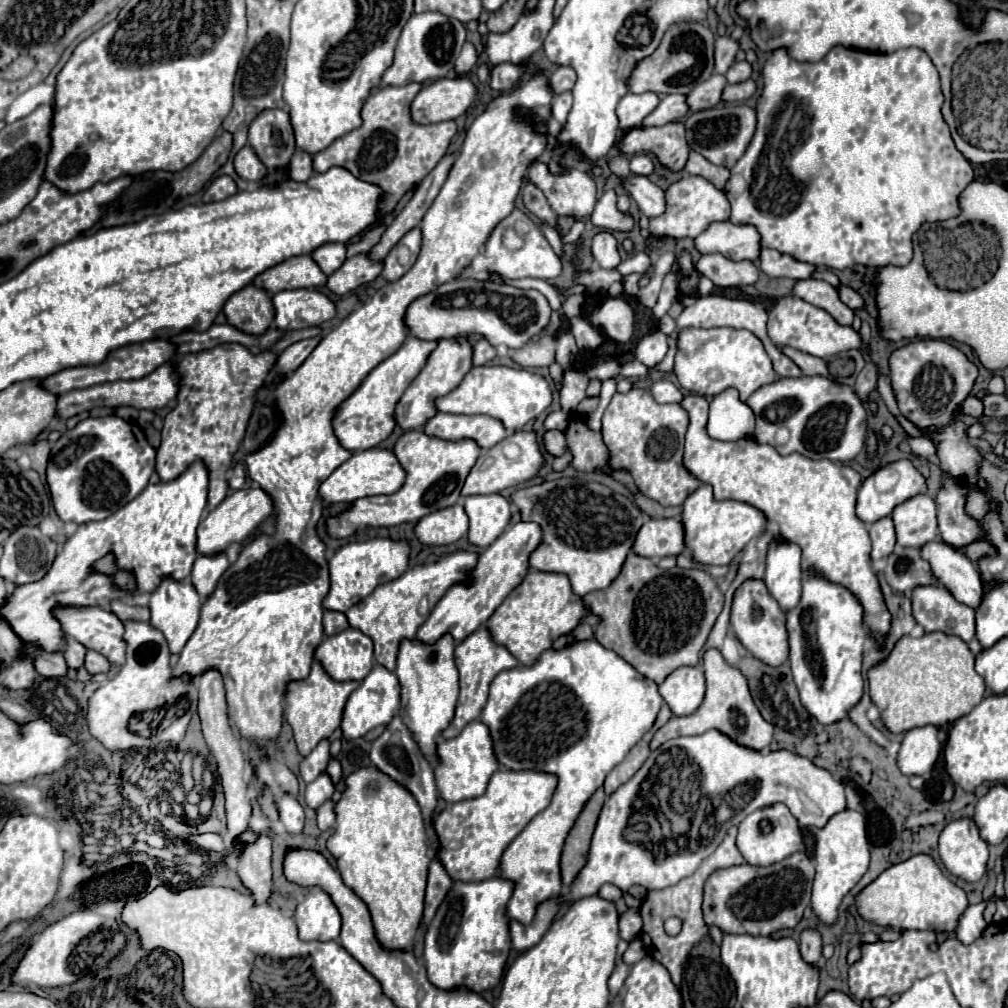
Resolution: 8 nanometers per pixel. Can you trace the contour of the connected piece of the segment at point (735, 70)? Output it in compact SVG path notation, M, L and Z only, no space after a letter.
M741 61L741 63L733 63L727 71L727 83L741 83L741 81L747 81L751 77L751 65L747 61Z

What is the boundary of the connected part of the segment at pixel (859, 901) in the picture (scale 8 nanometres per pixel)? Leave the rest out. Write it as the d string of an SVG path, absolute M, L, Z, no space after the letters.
M919 853L909 857L907 861L891 865L875 881L863 887L855 895L855 907L867 923L891 927L897 931L953 931L957 927L959 915L967 907L967 897L961 887L957 887L943 875L931 855Z

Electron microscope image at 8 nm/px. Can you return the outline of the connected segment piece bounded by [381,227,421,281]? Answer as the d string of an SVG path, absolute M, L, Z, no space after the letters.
M415 227L399 239L399 243L389 251L389 255L383 261L383 277L387 281L397 281L403 277L415 263L421 249L421 229Z

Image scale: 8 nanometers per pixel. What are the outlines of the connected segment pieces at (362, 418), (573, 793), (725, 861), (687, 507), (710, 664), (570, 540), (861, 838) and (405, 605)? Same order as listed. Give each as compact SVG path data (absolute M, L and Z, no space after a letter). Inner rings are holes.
M407 337L405 343L385 361L381 361L335 411L333 415L333 431L341 447L347 451L363 451L377 447L383 443L395 429L395 407L409 387L409 383L417 377L421 367L425 365L429 353L435 349L435 341L421 341L417 337Z
M597 639L573 641L563 649L545 649L537 661L529 667L517 665L513 669L501 671L491 681L491 691L487 705L481 713L481 721L489 727L493 753L505 769L511 771L541 771L555 775L557 787L553 791L551 803L539 815L535 815L529 825L511 841L503 851L499 877L513 883L513 895L507 903L507 917L523 925L531 923L535 907L561 893L559 857L563 851L563 841L571 831L579 811L593 795L597 787L603 785L605 775L623 761L627 751L641 741L641 737L653 727L655 717L663 705L663 697L651 679L645 679L635 671L623 657L615 651L605 649Z
M731 827L731 831L727 833L727 837L723 839L723 843L697 867L697 871L685 879L681 879L677 885L671 885L663 891L653 891L645 897L643 905L639 907L641 917L643 917L643 933L641 933L641 941L645 943L647 951L651 953L651 957L655 961L659 961L661 965L667 967L667 971L671 973L675 985L679 987L681 983L681 965L687 959L691 947L703 937L707 935L707 927L701 915L701 899L703 899L703 883L705 879L711 875L711 871L719 869L719 867L731 867L731 865L739 865L743 863L743 855L739 853L739 849L735 847L735 835L737 835L737 827ZM669 917L679 917L683 927L679 931L679 935L667 935L665 931L665 919Z
M699 485L683 503L681 523L685 531L685 549L699 565L727 565L753 537L765 531L765 515L741 501L715 501L707 485Z
M715 647L705 651L703 671L705 671L705 681L707 681L707 693L705 693L703 703L699 705L699 709L695 713L685 715L685 717L673 715L661 729L657 729L651 739L651 749L659 747L661 743L665 743L667 739L671 739L675 735L699 735L703 731L709 731L711 727L731 735L731 739L735 739L747 747L755 747L757 751L765 749L773 739L773 727L771 727L771 723L767 723L761 717L759 709L755 707L753 697L749 693L747 677L737 667L729 665L725 661L725 657L721 655L721 651Z
M561 477L519 487L511 495L511 503L519 509L521 521L533 521L543 531L539 547L529 555L529 565L537 571L567 575L579 597L605 589L619 575L635 533L645 523L645 515L629 497L587 477Z
M843 809L835 813L825 827L815 831L815 881L811 907L823 923L837 919L837 907L843 895L863 877L869 867L869 841L865 831L865 815L857 809Z
M455 551L447 557L443 557L437 563L431 565L417 565L409 571L405 571L399 579L393 579L389 583L379 585L367 599L361 599L357 605L353 605L345 615L353 629L365 633L373 641L373 659L377 665L383 665L389 671L395 671L395 659L401 639L415 637L415 631L427 621L427 617L419 611L419 605L423 599L429 601L429 607L433 609L437 601L445 595L445 591L467 579L469 569L477 563L475 553L467 551Z

